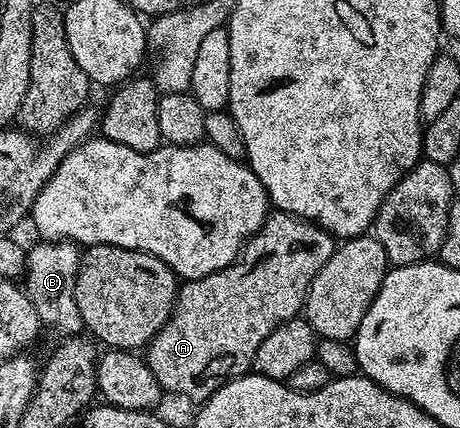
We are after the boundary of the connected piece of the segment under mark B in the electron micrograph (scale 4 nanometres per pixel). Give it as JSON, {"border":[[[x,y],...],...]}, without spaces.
{"border":[[[39,242],[26,255],[25,291],[32,301],[36,316],[44,327],[53,328],[60,337],[76,337],[84,331],[82,314],[77,300],[78,270],[81,267],[82,251],[76,243]]]}

